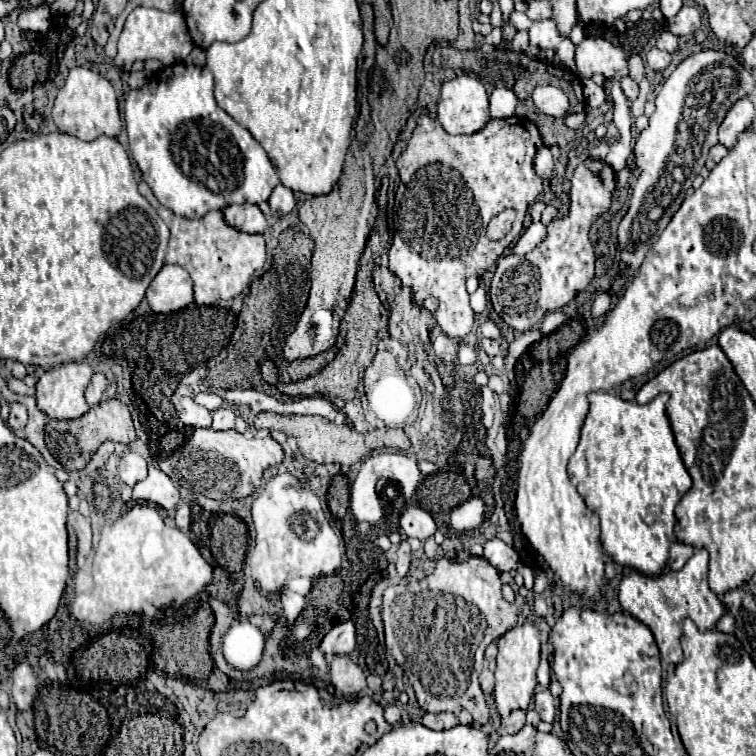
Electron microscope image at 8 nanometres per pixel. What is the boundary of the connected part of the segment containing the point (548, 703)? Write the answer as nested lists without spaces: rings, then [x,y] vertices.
[[[538,688],[536,690],[536,694],[534,694],[534,710],[540,714],[540,718],[544,722],[554,722],[556,706],[554,706],[554,698],[552,698],[548,688]]]

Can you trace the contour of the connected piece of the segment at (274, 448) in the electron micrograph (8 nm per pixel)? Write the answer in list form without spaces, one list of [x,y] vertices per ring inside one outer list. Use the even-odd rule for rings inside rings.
[[[196,428],[188,442],[160,462],[160,468],[172,478],[172,482],[176,482],[176,486],[190,492],[204,494],[214,500],[242,500],[258,490],[264,470],[280,464],[282,460],[284,452],[272,436],[246,438],[236,430],[216,432],[212,428]]]

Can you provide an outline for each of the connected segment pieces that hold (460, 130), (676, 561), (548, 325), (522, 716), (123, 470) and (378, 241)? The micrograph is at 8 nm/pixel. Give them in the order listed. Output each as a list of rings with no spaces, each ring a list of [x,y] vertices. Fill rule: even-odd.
[[[462,74],[442,84],[438,122],[448,134],[474,134],[482,130],[488,120],[488,94],[478,78]]]
[[[676,542],[676,544],[670,548],[668,568],[670,568],[670,570],[680,570],[692,554],[694,554],[694,548],[692,548],[692,546],[682,544],[682,542]]]
[[[550,312],[546,318],[544,318],[544,322],[542,322],[542,334],[550,334],[550,332],[554,332],[558,326],[562,326],[566,322],[566,314],[564,312]]]
[[[514,710],[506,720],[506,732],[516,734],[516,732],[522,730],[524,724],[526,724],[526,712],[524,710]]]
[[[124,452],[124,454],[120,456],[120,460],[118,460],[118,476],[120,476],[120,482],[122,482],[120,489],[120,499],[122,500],[121,492],[124,486],[126,486],[126,488],[131,488],[132,492],[134,484],[136,484],[136,482],[140,482],[140,480],[144,480],[144,478],[146,478],[146,474],[148,474],[148,464],[146,464],[146,460],[144,460],[140,454],[136,454],[136,452]]]
[[[378,226],[374,228],[374,232],[370,234],[370,240],[368,240],[368,246],[366,246],[366,252],[362,254],[360,258],[360,264],[358,264],[358,274],[356,274],[356,286],[354,286],[354,292],[352,292],[352,298],[350,298],[350,306],[346,310],[346,316],[344,320],[348,322],[348,334],[346,334],[346,344],[344,348],[336,354],[336,358],[318,374],[306,378],[306,380],[298,380],[298,382],[290,382],[290,384],[282,384],[278,382],[278,374],[276,374],[276,366],[274,362],[270,360],[264,360],[260,370],[262,370],[262,376],[266,382],[270,384],[276,384],[276,388],[282,392],[282,394],[288,394],[288,396],[314,396],[314,394],[322,394],[324,398],[328,400],[336,400],[336,398],[342,398],[344,402],[352,400],[354,394],[356,394],[356,388],[358,388],[360,380],[364,372],[364,368],[374,360],[376,356],[376,346],[381,340],[388,338],[388,320],[389,312],[382,306],[376,290],[374,290],[374,284],[372,284],[372,266],[374,266],[374,258],[372,254],[376,256],[376,252],[384,252],[386,250],[386,242],[384,242],[384,236],[378,232]]]

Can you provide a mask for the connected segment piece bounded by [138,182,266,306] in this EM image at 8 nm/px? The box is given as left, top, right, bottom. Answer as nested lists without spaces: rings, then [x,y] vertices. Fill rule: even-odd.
[[[146,182],[138,184],[140,194],[156,208],[160,218],[170,228],[170,242],[166,248],[166,262],[178,264],[188,270],[192,282],[194,282],[194,300],[196,304],[206,306],[218,306],[226,304],[238,294],[242,294],[250,286],[252,274],[262,268],[266,260],[266,246],[262,234],[246,234],[240,230],[230,228],[224,222],[224,216],[220,210],[212,210],[204,214],[204,218],[190,220],[178,214],[172,214],[166,206],[162,206],[150,186]]]

